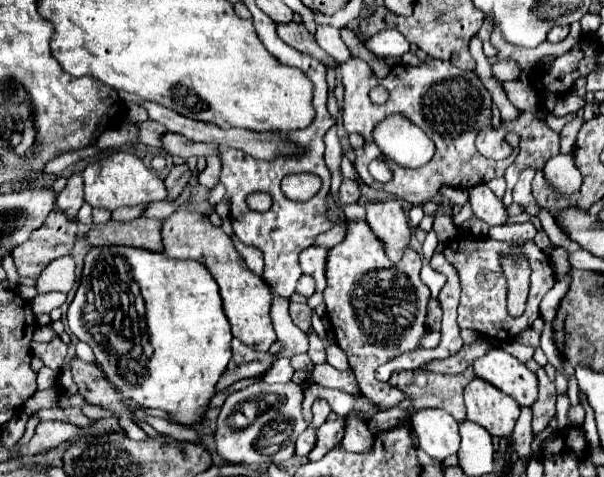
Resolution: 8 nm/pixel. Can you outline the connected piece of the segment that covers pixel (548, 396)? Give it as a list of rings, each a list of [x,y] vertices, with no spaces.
[[[540,368],[536,372],[537,378],[539,378],[539,396],[537,400],[533,402],[533,421],[532,430],[534,435],[539,434],[543,428],[549,426],[551,418],[555,416],[555,398],[557,398],[557,392],[555,392],[555,384],[547,378],[545,370]]]

